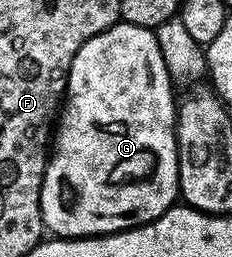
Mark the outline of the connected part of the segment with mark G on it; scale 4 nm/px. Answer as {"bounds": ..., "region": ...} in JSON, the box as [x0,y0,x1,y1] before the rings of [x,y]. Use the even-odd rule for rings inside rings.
{"bounds":[40,21,180,239],"region":[[[117,21],[110,29],[90,37],[78,53],[68,74],[68,89],[54,127],[54,142],[50,147],[48,167],[44,170],[44,180],[40,190],[40,208],[44,226],[53,236],[61,239],[86,239],[93,235],[113,235],[116,231],[128,231],[131,227],[140,227],[155,219],[161,219],[177,202],[180,194],[180,153],[176,149],[176,113],[178,99],[172,96],[174,80],[162,61],[162,49],[158,49],[155,30],[151,27],[139,27],[133,23]]]}

